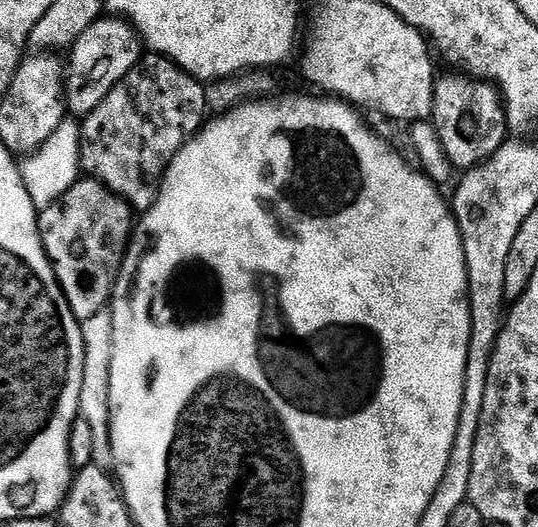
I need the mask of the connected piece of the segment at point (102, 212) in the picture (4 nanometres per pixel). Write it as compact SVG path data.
M83 176L55 203L38 211L39 235L65 300L80 323L108 309L133 233L133 211L105 184Z

